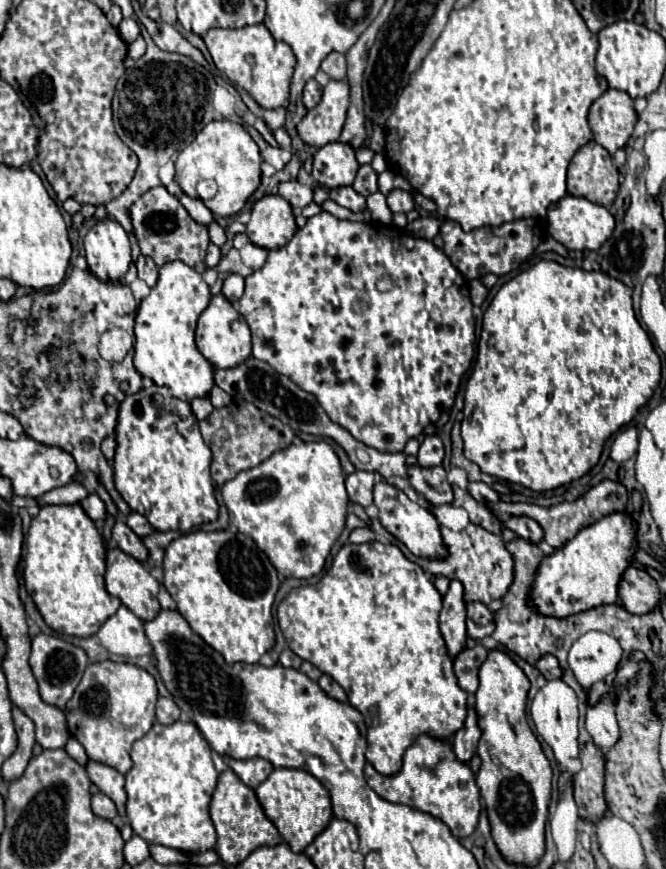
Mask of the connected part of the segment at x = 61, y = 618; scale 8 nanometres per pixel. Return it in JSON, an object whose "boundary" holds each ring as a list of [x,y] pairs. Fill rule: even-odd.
{"boundary":[[[78,504],[70,506],[44,506],[38,516],[32,518],[32,526],[26,536],[26,558],[24,558],[24,582],[30,592],[38,612],[44,622],[62,634],[88,638],[94,636],[104,620],[112,616],[120,608],[120,600],[112,598],[104,586],[104,570],[106,570],[106,550],[96,530],[94,522],[86,516],[86,512]]]}

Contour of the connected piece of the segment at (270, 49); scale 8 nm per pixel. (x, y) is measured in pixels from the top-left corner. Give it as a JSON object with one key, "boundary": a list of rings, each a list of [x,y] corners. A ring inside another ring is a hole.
{"boundary":[[[264,24],[244,26],[238,30],[212,28],[204,34],[204,42],[208,46],[208,52],[212,54],[216,68],[234,84],[248,90],[248,94],[252,94],[252,98],[260,106],[268,106],[272,110],[288,104],[290,78],[296,64],[294,54],[288,44],[276,42]]]}

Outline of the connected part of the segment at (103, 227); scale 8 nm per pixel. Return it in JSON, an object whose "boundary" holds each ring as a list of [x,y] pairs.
{"boundary":[[[112,218],[98,222],[84,236],[90,272],[104,282],[118,282],[132,262],[126,230]]]}

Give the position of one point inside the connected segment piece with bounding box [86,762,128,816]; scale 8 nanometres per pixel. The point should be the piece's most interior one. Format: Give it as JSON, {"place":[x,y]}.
{"place":[111,782]}

